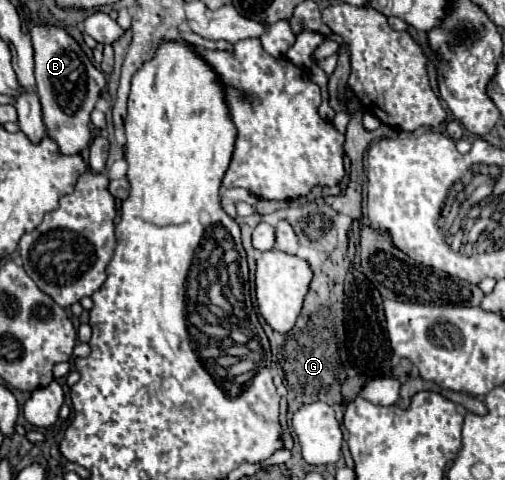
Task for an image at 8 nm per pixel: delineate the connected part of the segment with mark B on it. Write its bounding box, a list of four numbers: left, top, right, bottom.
[29,22,107,154]

